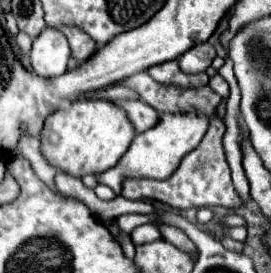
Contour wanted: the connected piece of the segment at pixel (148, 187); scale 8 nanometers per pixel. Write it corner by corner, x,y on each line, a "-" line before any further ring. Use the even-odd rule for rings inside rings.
219,116
211,120
207,134
203,136
201,144
189,152
179,168
173,172
171,178
167,180
147,180
147,178
133,178
123,182
123,196
129,200
141,200
141,198
151,198
159,200
163,204
169,204
171,208
177,210
187,210
187,208
203,208
203,206
225,206
225,208
239,208
241,200
237,192
233,190
231,184
231,170
225,160
223,152
223,134
225,134
225,124
221,122

